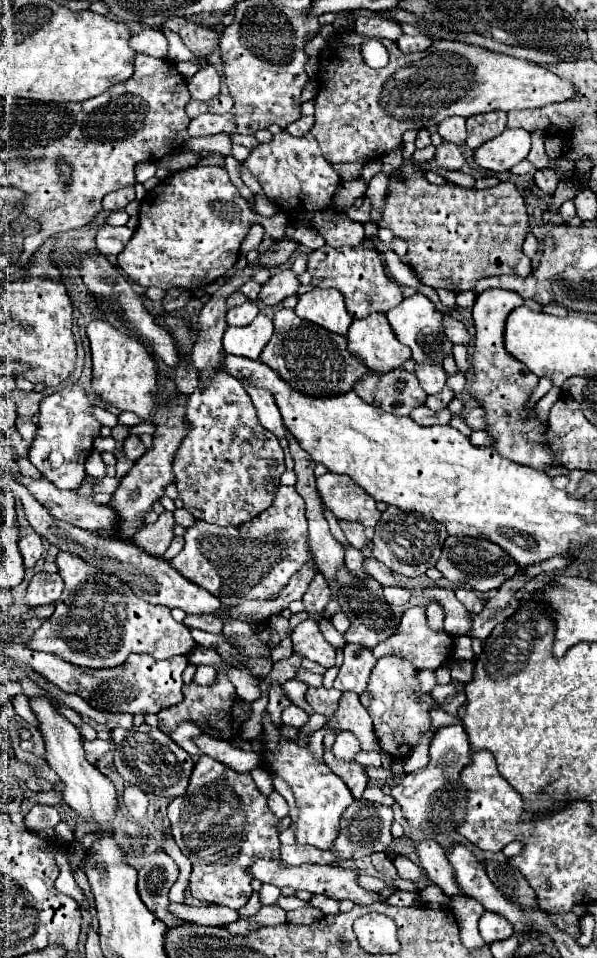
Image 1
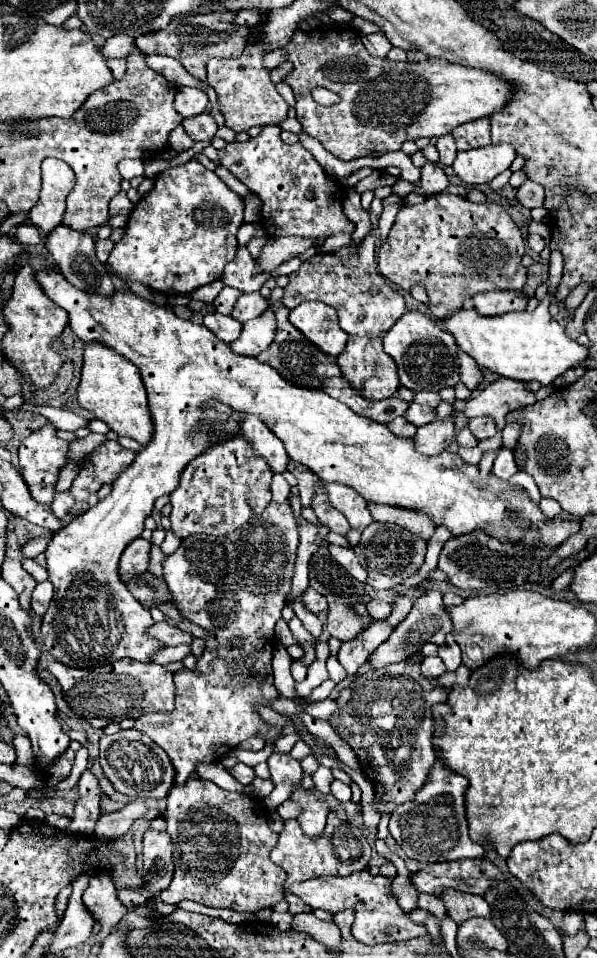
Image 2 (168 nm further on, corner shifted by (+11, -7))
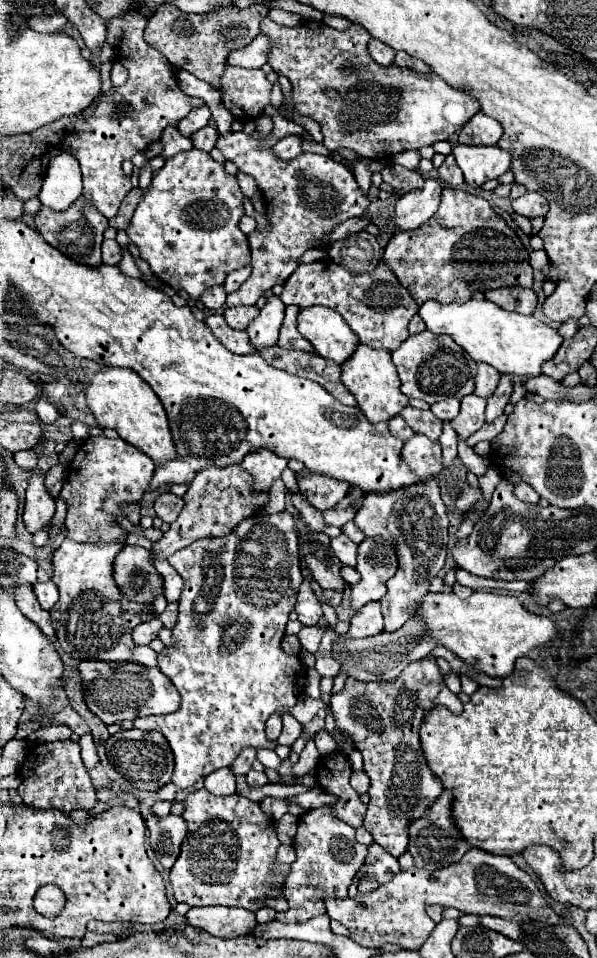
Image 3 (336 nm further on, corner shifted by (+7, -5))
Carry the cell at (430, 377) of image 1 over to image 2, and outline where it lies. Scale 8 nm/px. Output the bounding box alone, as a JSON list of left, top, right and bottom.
[413,390,441,408]

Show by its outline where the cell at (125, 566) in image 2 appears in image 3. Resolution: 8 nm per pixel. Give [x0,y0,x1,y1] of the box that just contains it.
[113,546,163,604]

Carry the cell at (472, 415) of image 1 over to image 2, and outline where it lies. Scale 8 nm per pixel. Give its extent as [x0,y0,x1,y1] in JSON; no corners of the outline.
[469,416,497,440]

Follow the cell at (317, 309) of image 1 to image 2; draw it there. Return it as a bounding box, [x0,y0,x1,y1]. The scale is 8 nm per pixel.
[289,302,347,356]

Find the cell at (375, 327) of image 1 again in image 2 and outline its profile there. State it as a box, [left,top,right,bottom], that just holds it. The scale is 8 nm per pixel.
[337,336,399,400]

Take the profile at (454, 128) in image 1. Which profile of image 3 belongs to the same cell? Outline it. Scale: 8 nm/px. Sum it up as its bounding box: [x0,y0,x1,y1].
[437,156,465,188]

